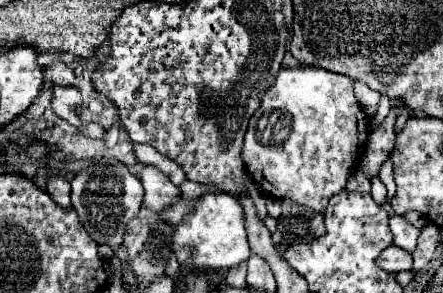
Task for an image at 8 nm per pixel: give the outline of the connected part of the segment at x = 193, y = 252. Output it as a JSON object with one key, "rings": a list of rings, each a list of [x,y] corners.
{"rings":[[[203,194],[195,206],[195,212],[183,218],[173,234],[173,250],[181,268],[201,274],[211,270],[231,270],[251,256],[243,206],[229,194]]]}

